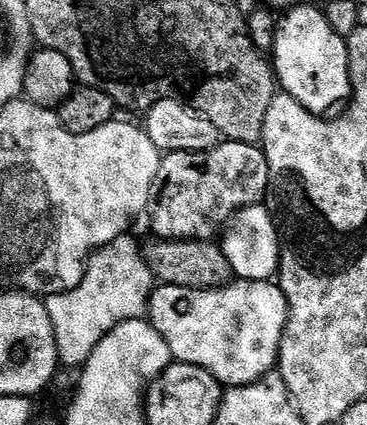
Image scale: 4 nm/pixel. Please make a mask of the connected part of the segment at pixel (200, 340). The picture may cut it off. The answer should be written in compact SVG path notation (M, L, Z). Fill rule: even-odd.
M231 281L225 287L209 287L206 291L158 285L150 295L148 312L150 326L160 333L177 362L179 359L191 363L199 372L212 373L227 388L248 386L277 368L278 350L289 319L290 306L281 286L274 281Z

